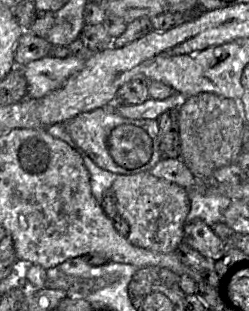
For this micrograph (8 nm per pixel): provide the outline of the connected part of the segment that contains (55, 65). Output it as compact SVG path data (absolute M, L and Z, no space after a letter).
M71 54L66 58L46 56L20 67L27 81L26 98L41 99L60 88L84 62L85 58Z

